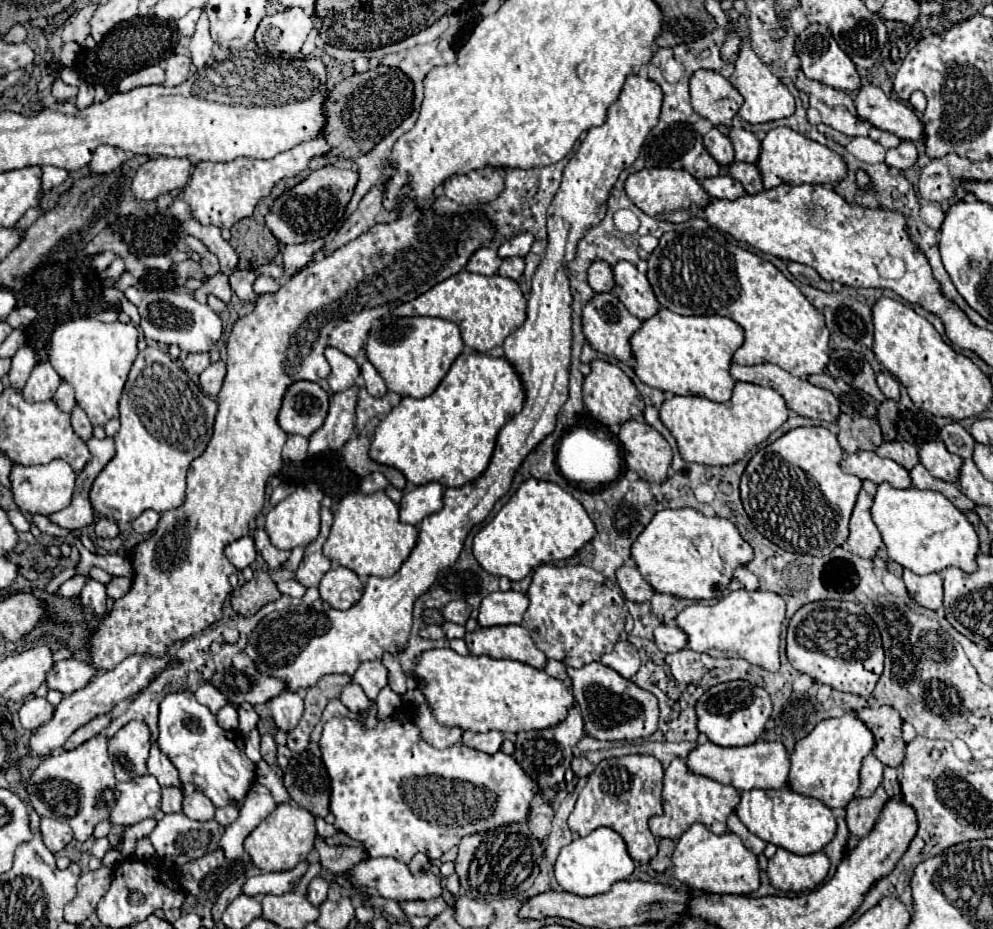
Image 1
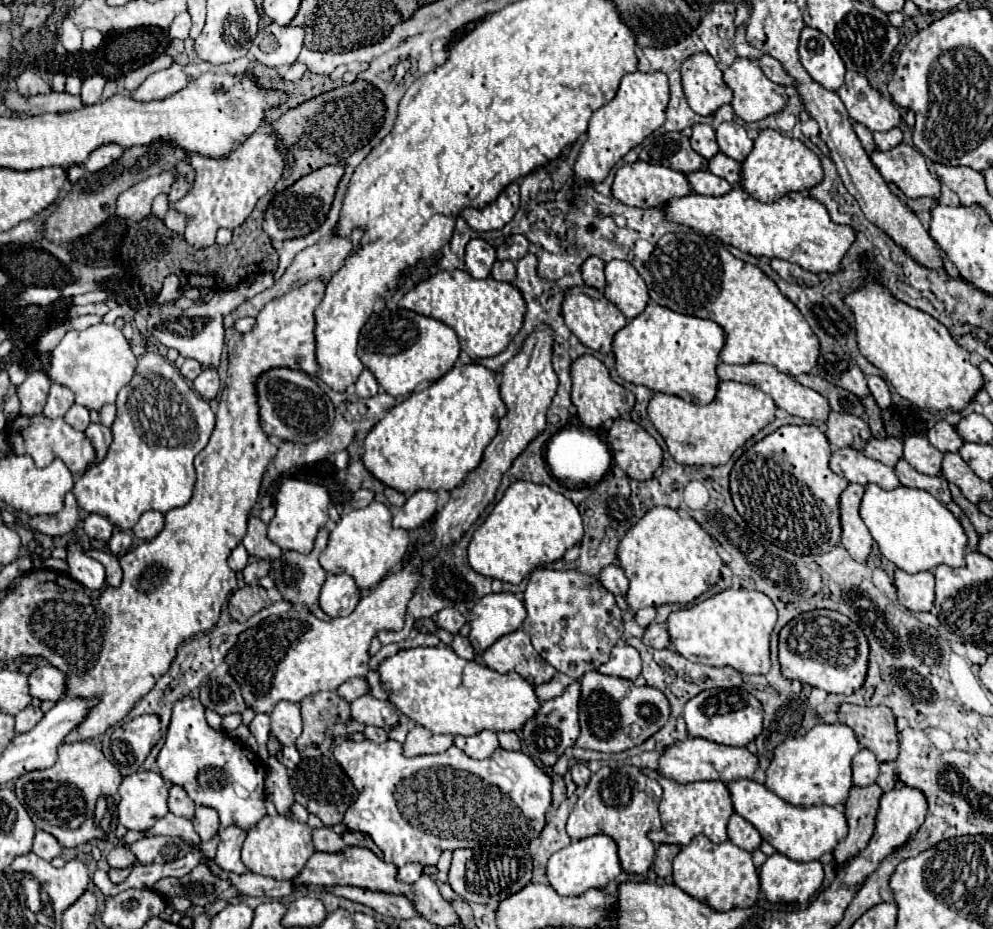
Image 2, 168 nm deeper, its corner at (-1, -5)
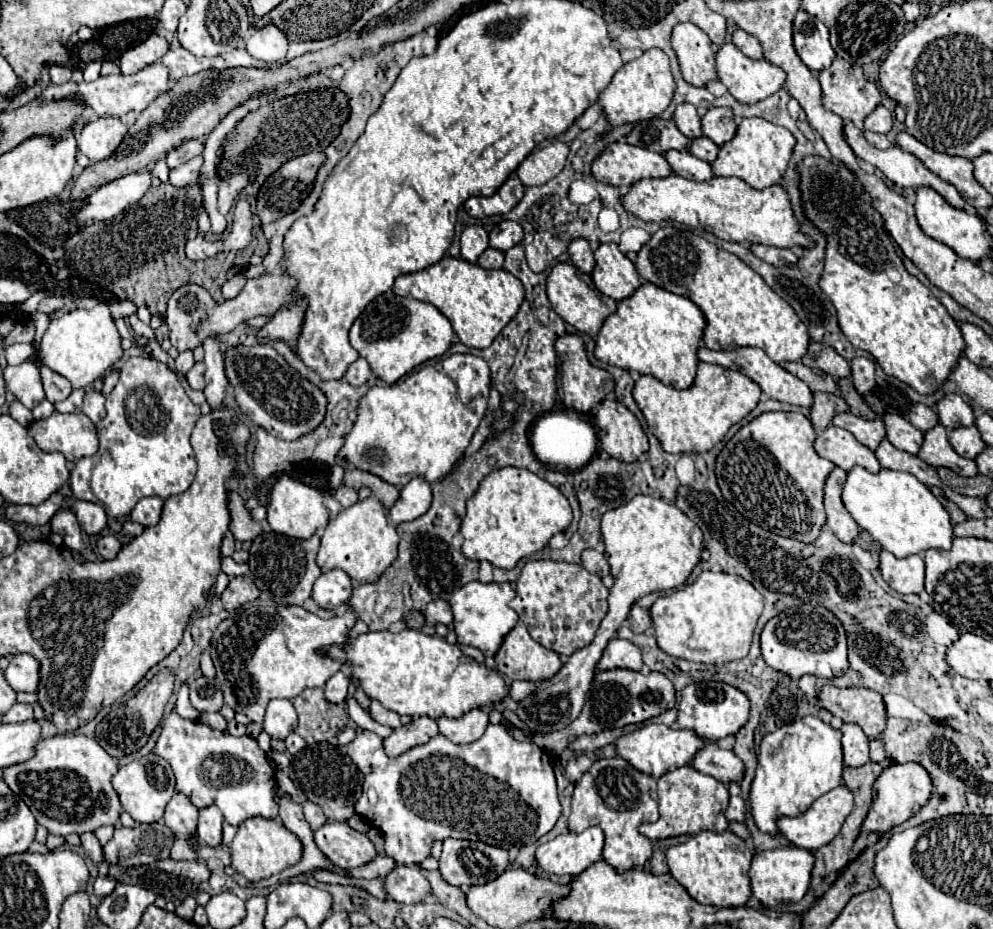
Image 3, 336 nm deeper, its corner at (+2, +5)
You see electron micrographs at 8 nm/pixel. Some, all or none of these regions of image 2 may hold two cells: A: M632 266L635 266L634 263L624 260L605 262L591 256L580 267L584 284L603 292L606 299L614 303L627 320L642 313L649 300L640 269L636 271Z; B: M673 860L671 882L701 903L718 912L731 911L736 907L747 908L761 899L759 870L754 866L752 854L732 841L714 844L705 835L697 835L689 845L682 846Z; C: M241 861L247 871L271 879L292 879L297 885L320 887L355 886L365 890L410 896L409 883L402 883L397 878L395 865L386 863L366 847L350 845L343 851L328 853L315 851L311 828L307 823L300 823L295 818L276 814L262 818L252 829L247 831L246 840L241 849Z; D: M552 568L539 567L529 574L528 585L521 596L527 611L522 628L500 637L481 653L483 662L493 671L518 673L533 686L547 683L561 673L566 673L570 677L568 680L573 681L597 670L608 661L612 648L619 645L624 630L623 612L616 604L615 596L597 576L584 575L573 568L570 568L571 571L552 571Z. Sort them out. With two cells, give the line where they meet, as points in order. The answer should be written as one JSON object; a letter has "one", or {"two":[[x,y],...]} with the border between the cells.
{"A":{"two":[[605,262],[603,267],[605,280],[603,291]]},"B":"one","C":{"two":[[315,851],[307,859],[299,873],[292,879]]},"D":{"two":[[522,628],[529,637],[533,648],[558,673]]}}

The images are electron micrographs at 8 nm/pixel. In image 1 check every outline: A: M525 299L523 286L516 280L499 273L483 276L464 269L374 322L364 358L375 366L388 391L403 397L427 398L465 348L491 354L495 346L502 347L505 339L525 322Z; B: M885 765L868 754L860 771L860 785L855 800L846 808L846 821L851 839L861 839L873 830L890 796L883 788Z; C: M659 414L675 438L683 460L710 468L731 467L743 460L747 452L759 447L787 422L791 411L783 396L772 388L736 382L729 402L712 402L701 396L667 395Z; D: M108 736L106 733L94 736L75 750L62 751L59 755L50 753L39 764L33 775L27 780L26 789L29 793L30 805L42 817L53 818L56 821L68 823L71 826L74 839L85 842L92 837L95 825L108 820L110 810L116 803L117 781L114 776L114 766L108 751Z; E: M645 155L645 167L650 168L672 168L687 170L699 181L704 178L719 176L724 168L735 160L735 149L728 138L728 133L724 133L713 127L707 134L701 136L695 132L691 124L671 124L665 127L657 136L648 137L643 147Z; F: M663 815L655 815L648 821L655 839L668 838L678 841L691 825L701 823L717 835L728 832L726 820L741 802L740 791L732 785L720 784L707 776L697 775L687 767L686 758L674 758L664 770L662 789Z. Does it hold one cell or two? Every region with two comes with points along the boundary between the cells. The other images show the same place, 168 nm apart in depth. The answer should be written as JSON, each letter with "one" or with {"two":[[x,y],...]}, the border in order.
{"A":{"two":[[391,315],[397,317],[427,315],[448,319],[458,328],[465,347]]},"B":{"two":[[882,785],[868,797],[856,797]]},"C":"one","D":"one","E":{"two":[[703,137],[704,147],[723,169]]},"F":"one"}

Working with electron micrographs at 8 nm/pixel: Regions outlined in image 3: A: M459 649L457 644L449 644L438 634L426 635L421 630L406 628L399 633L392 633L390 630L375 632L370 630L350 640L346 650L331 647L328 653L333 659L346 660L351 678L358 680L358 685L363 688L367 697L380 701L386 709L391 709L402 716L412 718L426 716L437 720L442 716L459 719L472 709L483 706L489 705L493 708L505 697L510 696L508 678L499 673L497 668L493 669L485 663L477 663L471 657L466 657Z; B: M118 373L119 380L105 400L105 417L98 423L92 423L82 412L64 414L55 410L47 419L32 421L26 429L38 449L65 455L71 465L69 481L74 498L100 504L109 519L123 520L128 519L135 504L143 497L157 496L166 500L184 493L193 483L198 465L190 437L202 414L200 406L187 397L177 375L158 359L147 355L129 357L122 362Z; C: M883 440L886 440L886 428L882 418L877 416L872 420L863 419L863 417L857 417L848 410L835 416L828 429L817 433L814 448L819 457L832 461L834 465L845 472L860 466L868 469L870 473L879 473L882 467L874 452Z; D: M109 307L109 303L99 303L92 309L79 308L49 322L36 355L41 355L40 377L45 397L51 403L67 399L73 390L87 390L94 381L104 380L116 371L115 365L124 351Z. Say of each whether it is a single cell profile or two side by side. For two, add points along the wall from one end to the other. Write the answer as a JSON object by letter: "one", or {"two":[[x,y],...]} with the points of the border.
{"A":"one","B":{"two":[[95,424],[94,427],[97,435],[96,452],[90,456],[79,458],[71,465]]},"C":{"two":[[832,425],[845,428],[866,447],[874,451]]},"D":{"two":[[40,365],[48,366],[62,374],[74,389]]}}

